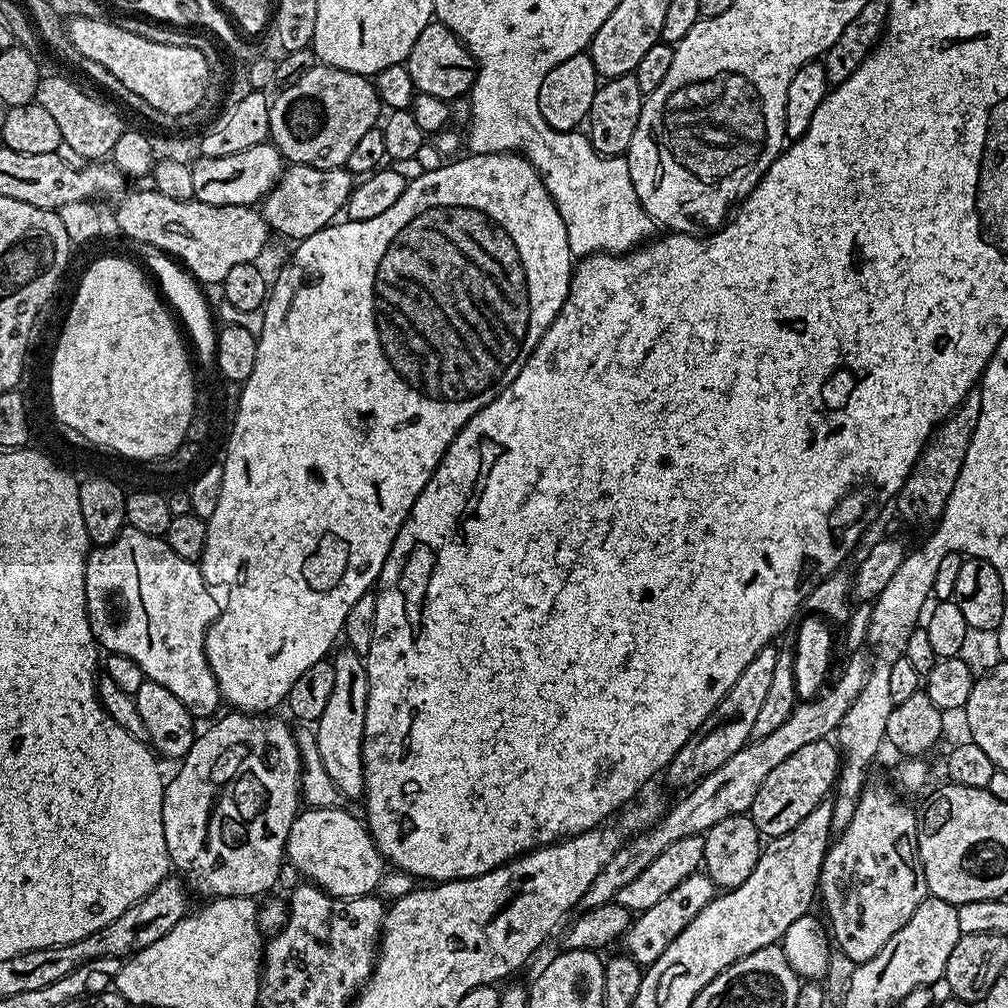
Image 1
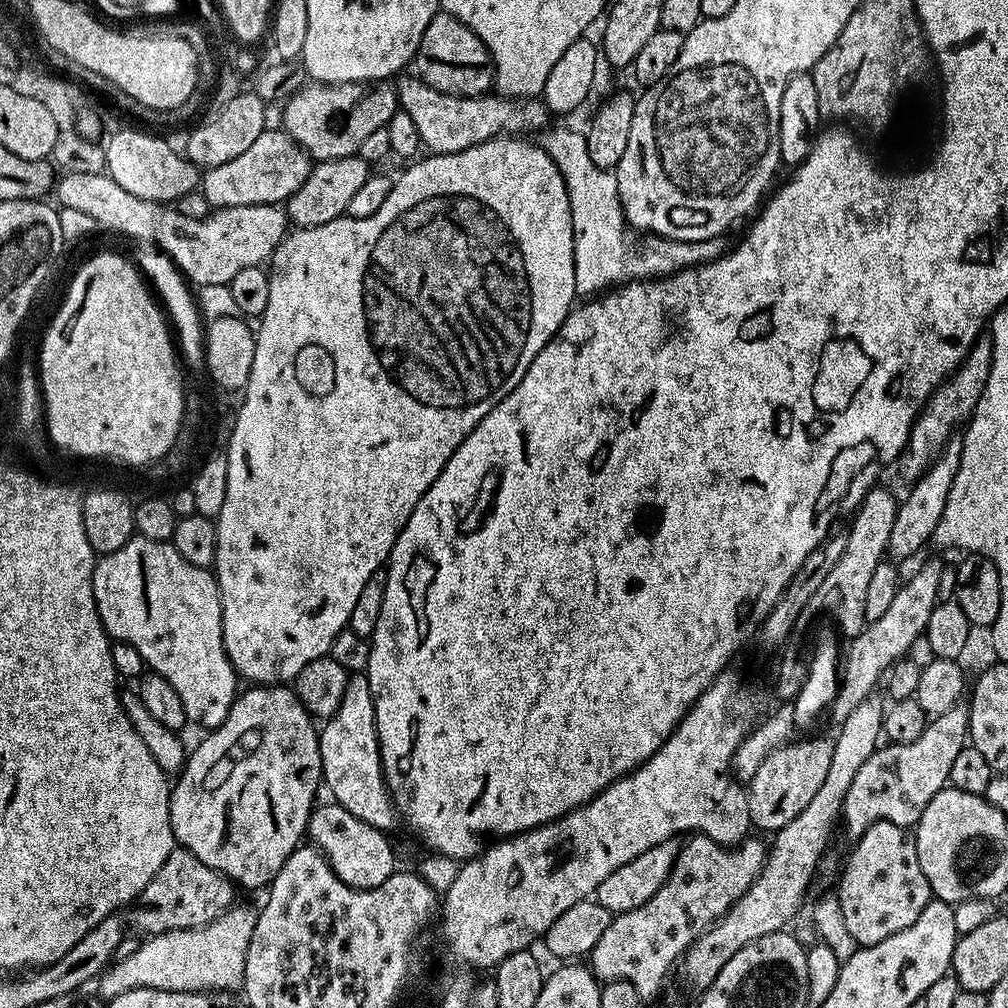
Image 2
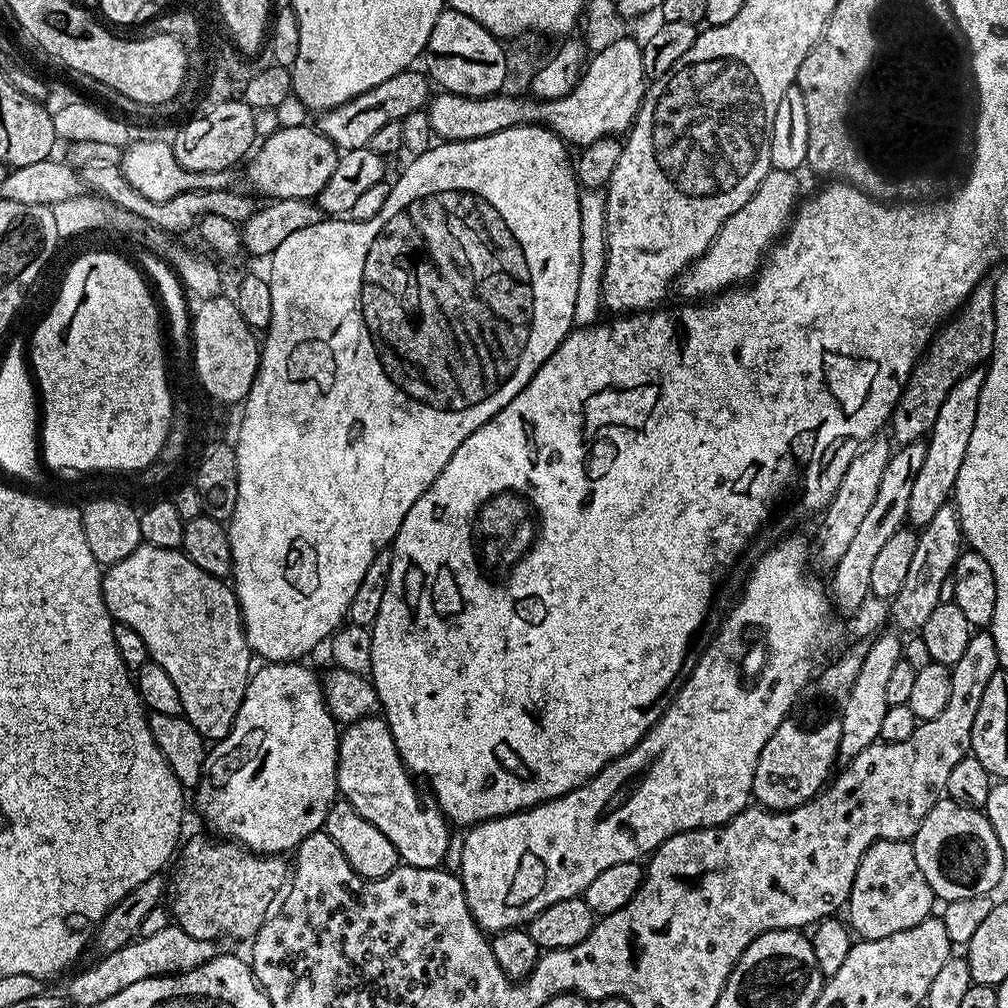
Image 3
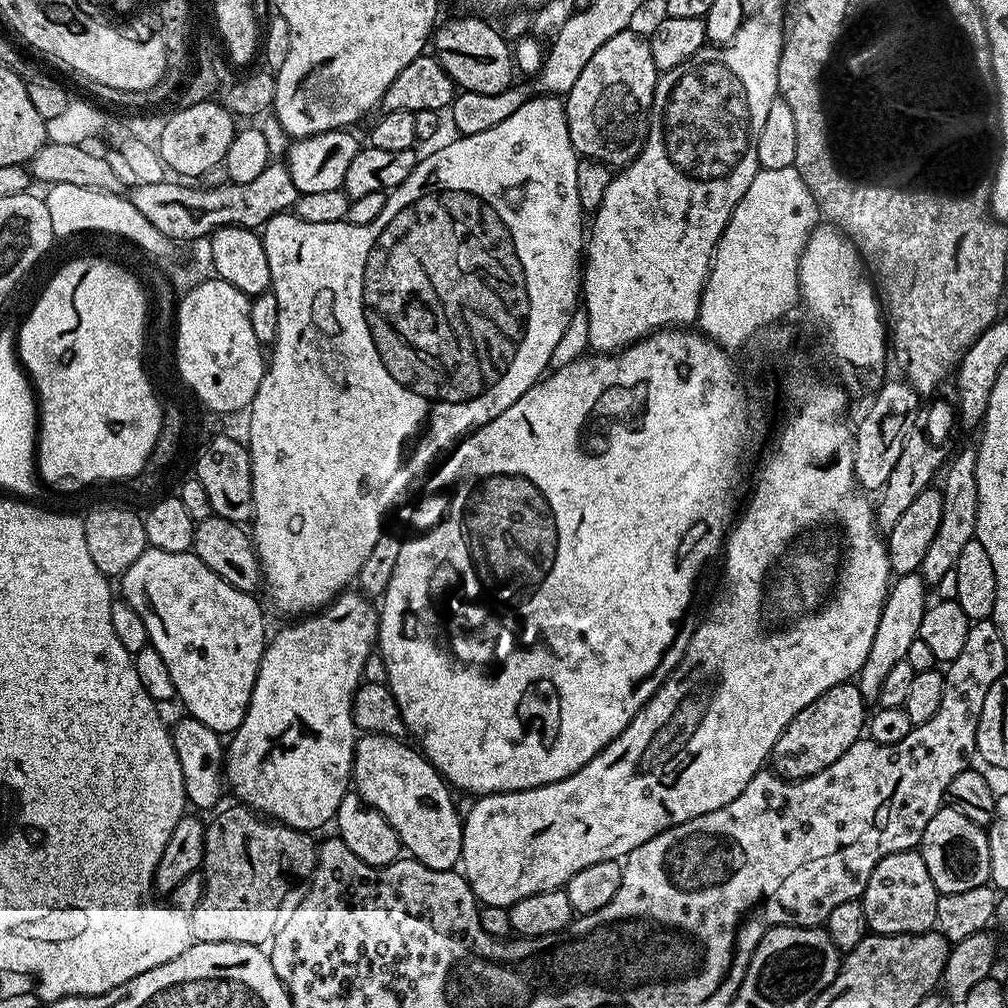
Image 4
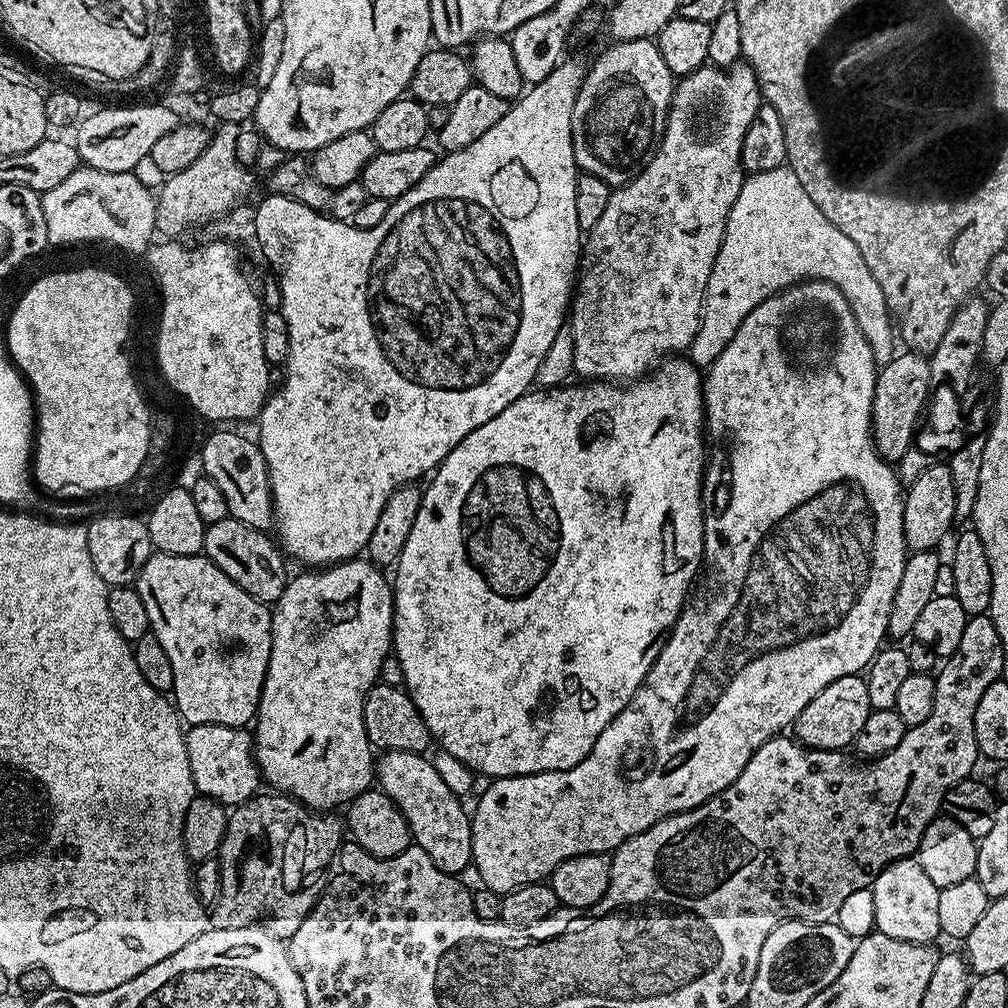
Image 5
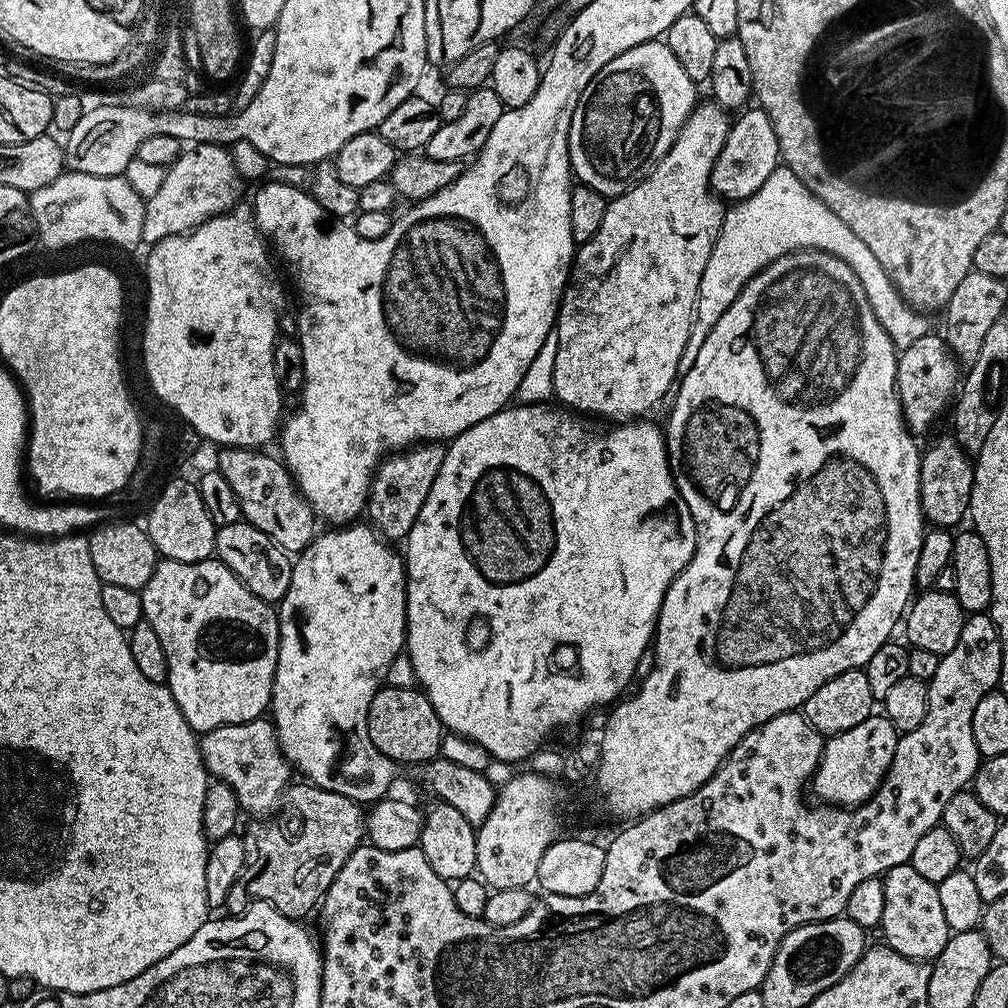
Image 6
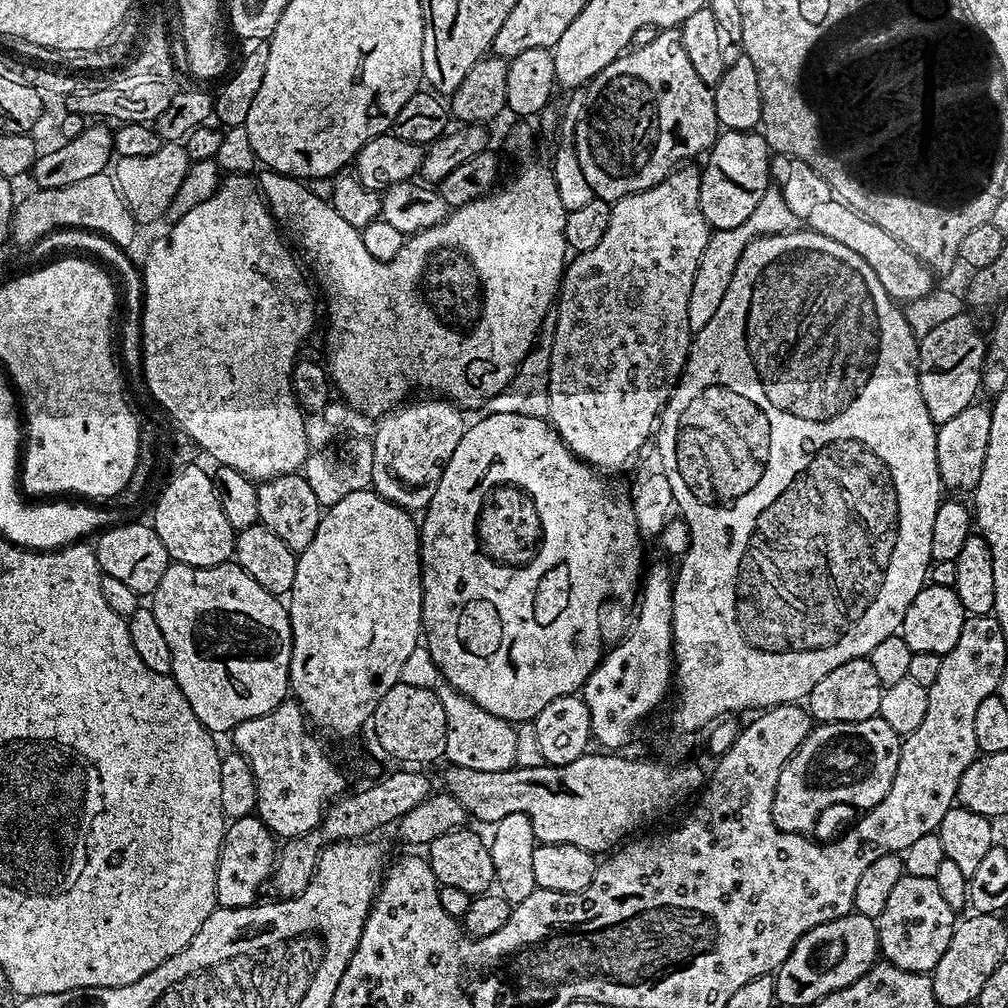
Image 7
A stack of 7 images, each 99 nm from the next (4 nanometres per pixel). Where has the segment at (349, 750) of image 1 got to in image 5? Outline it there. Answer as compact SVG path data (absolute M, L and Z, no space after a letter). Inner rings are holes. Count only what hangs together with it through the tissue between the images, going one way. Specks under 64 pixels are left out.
M406 750L384 752L381 760L374 764L374 780L379 791L385 792L398 806L398 810L406 818L408 829L412 832L415 847L426 850L430 854L430 862L438 866L438 870L460 874L464 867L472 864L472 821L469 813L464 813L461 797L455 796L441 775L432 765L427 755Z

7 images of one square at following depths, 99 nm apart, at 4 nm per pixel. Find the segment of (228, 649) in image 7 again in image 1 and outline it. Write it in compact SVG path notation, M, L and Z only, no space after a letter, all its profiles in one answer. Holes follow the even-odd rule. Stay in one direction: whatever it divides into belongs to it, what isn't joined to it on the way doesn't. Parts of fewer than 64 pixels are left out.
M125 527L120 536L114 538L114 542L93 547L86 558L86 610L90 618L90 630L94 634L97 645L103 651L105 648L105 653L134 658L134 662L138 662L138 666L142 666L147 679L158 682L158 686L166 686L166 690L170 690L170 694L174 694L174 698L182 701L186 710L196 718L201 718L200 716L215 717L217 715L216 707L221 707L222 704L220 687L210 670L210 662L204 649L208 627L211 626L218 615L218 600L212 597L212 592L213 589L204 581L204 575L200 573L199 563L191 564L182 558L178 558L178 554L174 554L174 550L170 550L170 546L164 539L159 536L142 534L142 530Z

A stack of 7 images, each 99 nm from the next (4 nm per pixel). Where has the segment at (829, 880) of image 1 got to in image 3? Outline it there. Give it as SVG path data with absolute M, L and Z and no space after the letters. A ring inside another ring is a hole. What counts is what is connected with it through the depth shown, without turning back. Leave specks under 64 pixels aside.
M879 840L868 847L866 854L862 854L858 862L854 886L848 895L846 920L851 931L860 940L890 938L890 934L910 930L910 926L918 926L918 922L929 919L933 915L932 904L934 905L934 897L930 890L930 882L926 882L926 874L918 870L918 858L914 858L911 843L907 840Z

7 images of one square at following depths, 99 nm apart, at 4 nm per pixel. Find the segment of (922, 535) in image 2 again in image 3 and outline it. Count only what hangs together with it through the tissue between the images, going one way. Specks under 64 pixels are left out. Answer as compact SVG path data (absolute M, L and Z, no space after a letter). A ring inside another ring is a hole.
M983 367L967 372L954 386L954 390L950 390L946 402L942 402L938 410L938 418L926 437L926 459L918 470L918 478L914 478L914 487L910 493L907 523L913 529L924 528L934 518L934 514L938 514L938 510L942 510L942 506L953 499L958 470L962 470L962 458L966 458L966 446L970 446L974 418L978 418L978 398L984 385L984 373Z

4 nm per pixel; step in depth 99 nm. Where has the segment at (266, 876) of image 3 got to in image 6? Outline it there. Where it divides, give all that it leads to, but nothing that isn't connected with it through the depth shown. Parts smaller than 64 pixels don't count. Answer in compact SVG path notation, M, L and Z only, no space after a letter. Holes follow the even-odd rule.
M300 782L294 788L291 789L292 800L296 803L297 814L304 816L304 829L289 840L276 828L261 838L260 849L256 852L256 872L249 871L234 882L226 905L229 913L243 912L252 901L267 902L282 914L304 918L312 907L313 911L323 901L346 858L350 858L365 839L366 812L361 805L307 782Z

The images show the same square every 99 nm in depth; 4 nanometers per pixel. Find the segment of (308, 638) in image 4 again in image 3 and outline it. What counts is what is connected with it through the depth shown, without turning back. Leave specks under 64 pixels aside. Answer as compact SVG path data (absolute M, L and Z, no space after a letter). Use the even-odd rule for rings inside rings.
M268 662L263 666L265 668L257 667L248 677L246 694L242 698L242 706L238 706L238 714L234 718L230 734L226 734L226 738L215 741L207 749L200 782L194 789L194 795L196 795L197 810L204 815L205 822L216 831L213 833L217 837L231 840L247 848L249 852L259 852L261 856L279 856L295 850L302 842L302 838L321 831L324 826L324 819L328 816L328 811L338 799L336 771L338 770L338 746L340 745L341 729L324 701L324 686L321 677L319 675L315 676L304 665L304 662L285 662L282 664Z

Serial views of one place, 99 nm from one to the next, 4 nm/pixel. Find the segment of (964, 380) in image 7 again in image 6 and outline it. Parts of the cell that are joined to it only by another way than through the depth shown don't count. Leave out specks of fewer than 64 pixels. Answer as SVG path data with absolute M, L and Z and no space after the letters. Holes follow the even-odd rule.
M943 335L924 336L897 355L896 393L904 412L904 422L913 433L926 431L944 411L944 415L949 411L961 380L961 365L952 355Z

